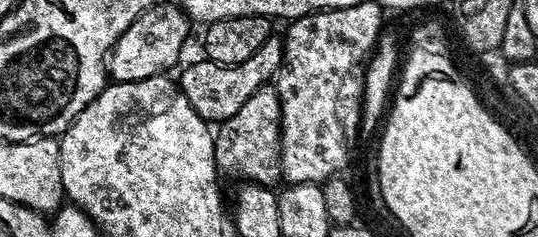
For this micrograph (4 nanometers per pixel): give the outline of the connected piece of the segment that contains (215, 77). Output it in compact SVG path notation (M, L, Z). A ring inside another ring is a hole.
M278 37L264 41L264 45L260 45L260 49L240 65L224 67L202 57L199 63L190 63L186 68L183 66L180 86L184 97L188 97L188 105L192 105L192 109L196 109L196 113L200 113L200 117L211 125L232 117L232 113L237 113L256 89L267 86L277 76L282 64L282 44L283 40Z

